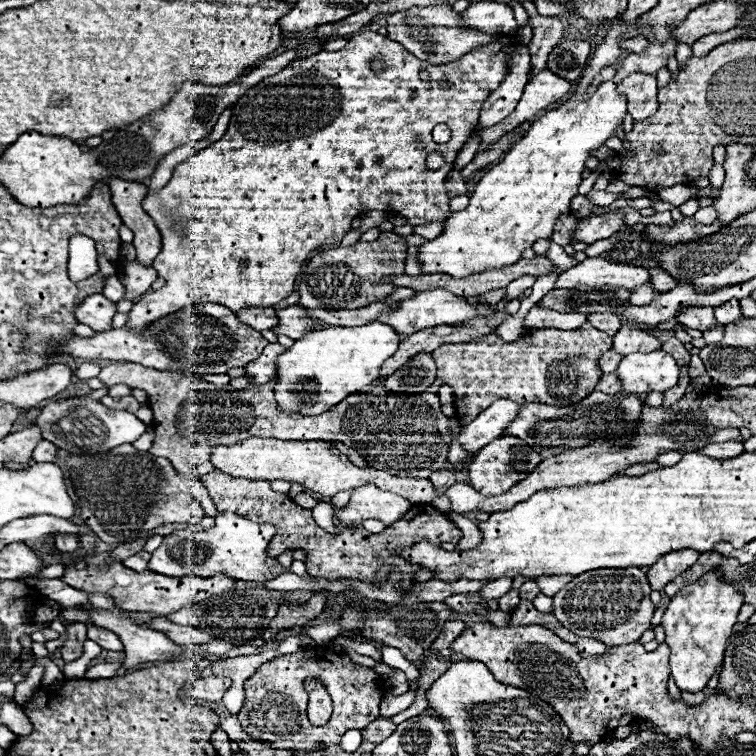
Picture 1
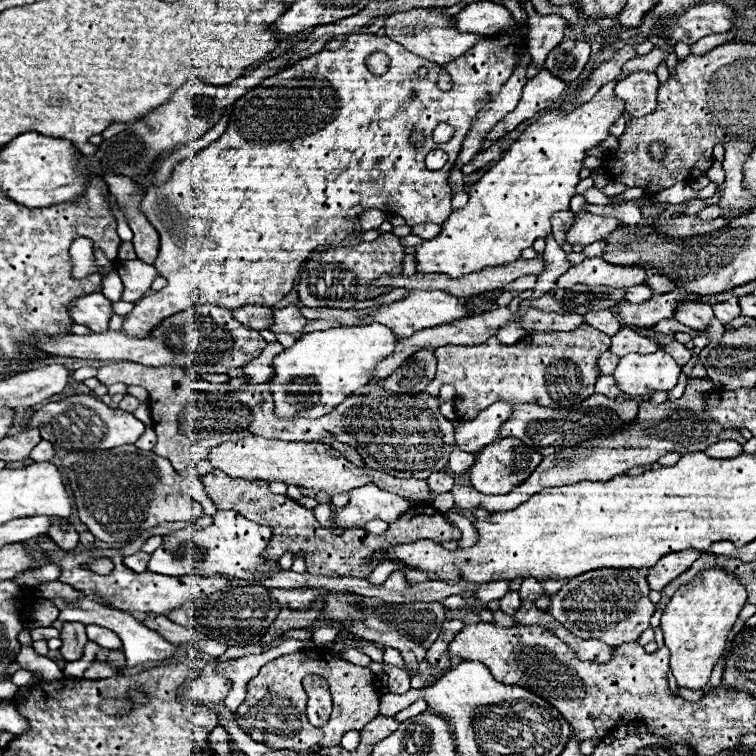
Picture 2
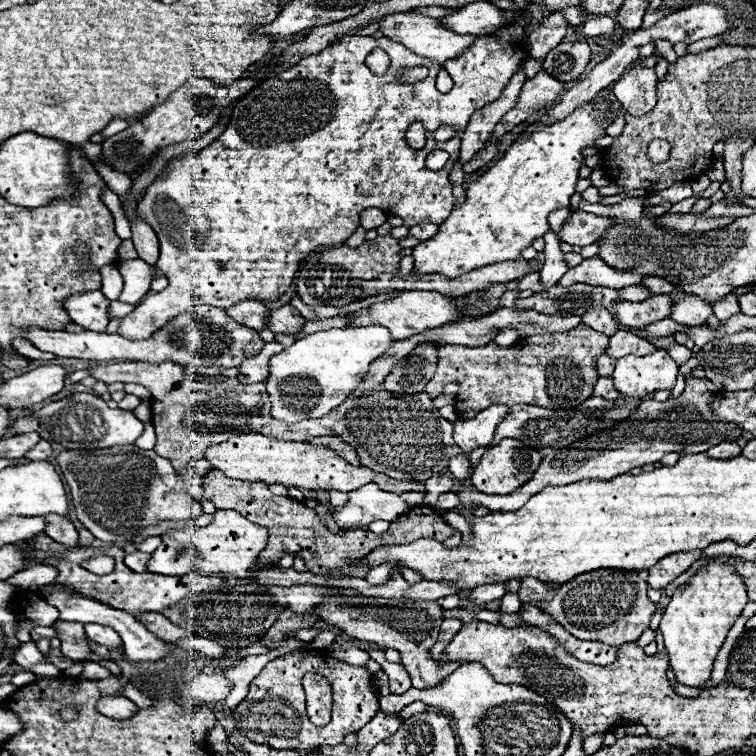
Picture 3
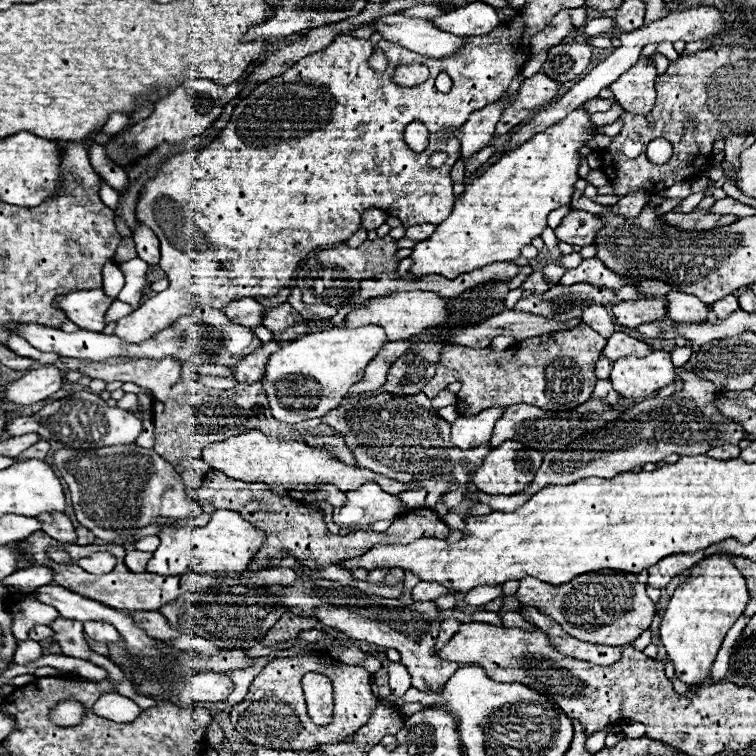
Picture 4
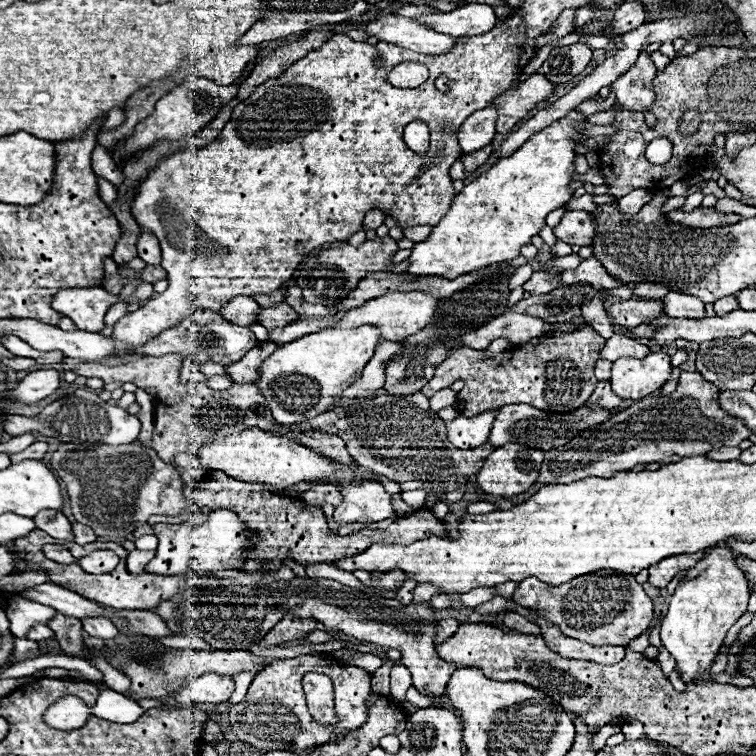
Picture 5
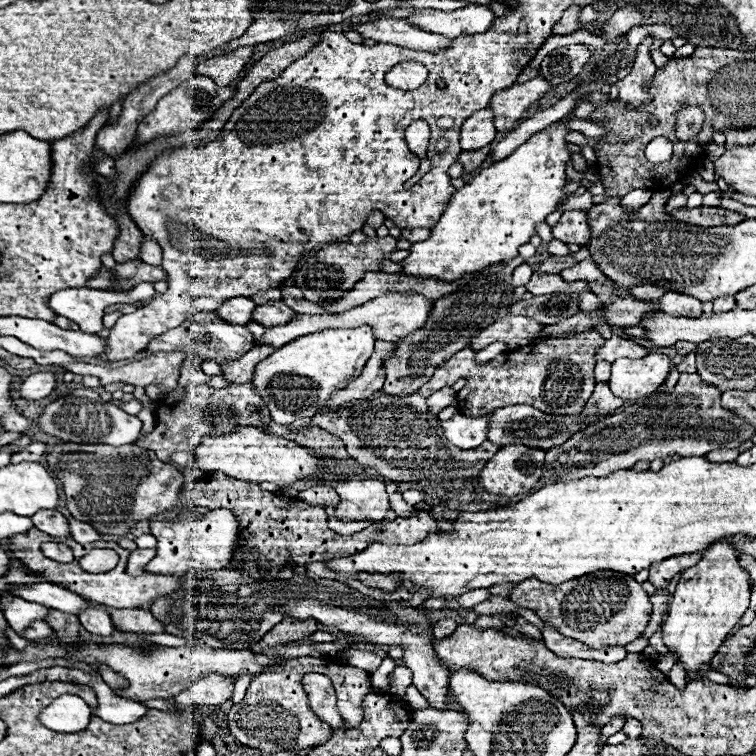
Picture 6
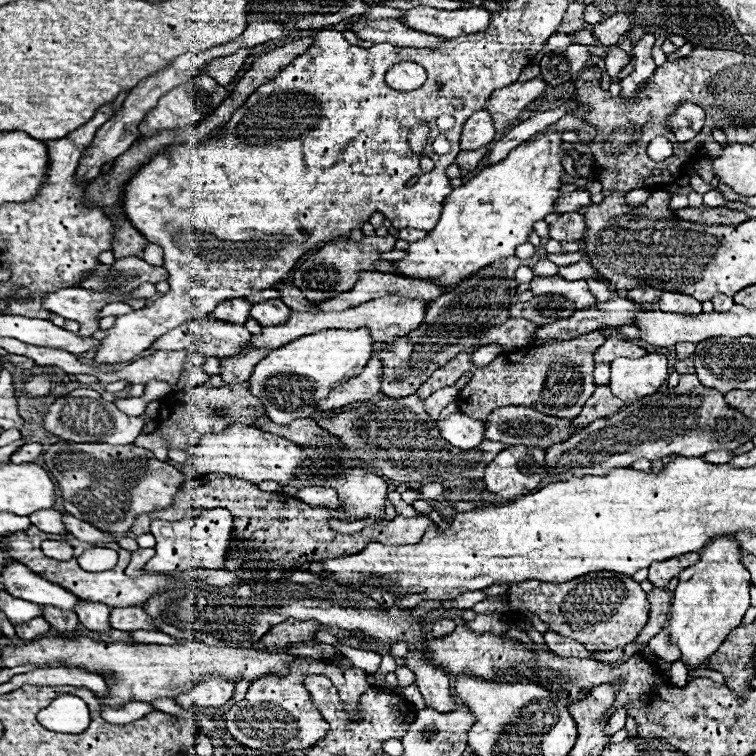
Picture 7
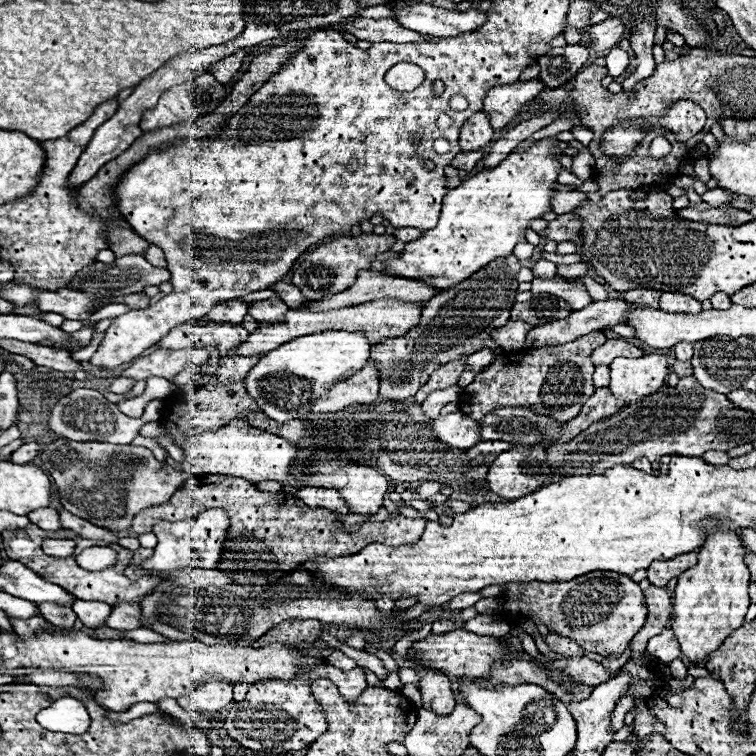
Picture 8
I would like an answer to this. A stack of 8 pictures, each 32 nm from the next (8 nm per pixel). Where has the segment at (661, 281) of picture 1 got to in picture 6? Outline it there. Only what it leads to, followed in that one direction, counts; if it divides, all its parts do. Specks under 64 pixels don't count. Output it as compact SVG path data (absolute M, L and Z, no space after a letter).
M644 284L644 286L634 286L632 290L632 296L636 298L636 300L658 300L660 296L664 296L664 288L660 288L660 286L650 286L650 284Z

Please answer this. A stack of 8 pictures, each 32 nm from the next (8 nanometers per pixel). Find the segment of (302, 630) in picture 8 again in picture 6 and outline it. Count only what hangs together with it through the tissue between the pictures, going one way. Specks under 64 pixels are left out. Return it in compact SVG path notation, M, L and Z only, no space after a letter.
M286 616L280 624L276 624L260 642L258 646L278 646L278 644L288 644L296 640L308 640L312 632L318 630L316 620L296 620L292 616Z

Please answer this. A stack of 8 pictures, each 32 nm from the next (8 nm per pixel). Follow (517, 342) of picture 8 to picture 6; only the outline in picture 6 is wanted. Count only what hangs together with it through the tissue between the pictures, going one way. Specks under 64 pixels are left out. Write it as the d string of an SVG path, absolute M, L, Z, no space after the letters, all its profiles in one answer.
M508 314L504 320L496 320L488 328L480 330L476 336L470 338L470 348L472 350L482 350L488 344L502 340L508 344L508 348L520 348L528 344L530 340L538 338L540 332L544 330L544 324L530 320L528 316L514 316Z

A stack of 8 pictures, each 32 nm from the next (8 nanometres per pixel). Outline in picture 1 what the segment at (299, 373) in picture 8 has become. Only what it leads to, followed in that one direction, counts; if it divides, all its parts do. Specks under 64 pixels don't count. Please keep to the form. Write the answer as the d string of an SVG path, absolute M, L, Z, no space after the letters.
M370 322L364 326L330 326L296 340L278 360L276 402L286 412L318 416L340 404L346 396L360 392L378 378L380 366L398 350L402 336L392 326Z

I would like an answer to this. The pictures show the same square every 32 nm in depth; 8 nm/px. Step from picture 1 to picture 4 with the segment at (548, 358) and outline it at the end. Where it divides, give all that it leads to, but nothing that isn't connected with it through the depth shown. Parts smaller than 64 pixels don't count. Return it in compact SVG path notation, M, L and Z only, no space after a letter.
M578 324L572 330L564 332L554 332L548 336L536 336L536 340L526 340L522 344L510 346L506 350L492 350L488 348L466 348L466 346L444 346L442 348L442 358L436 366L436 376L442 380L458 380L462 382L462 390L456 394L456 412L458 416L476 416L484 408L492 406L512 406L512 404L532 404L544 410L572 410L580 404L584 404L594 390L596 384L596 372L594 364L598 356L604 350L604 344L608 340L600 336L596 330L592 330L586 324Z

